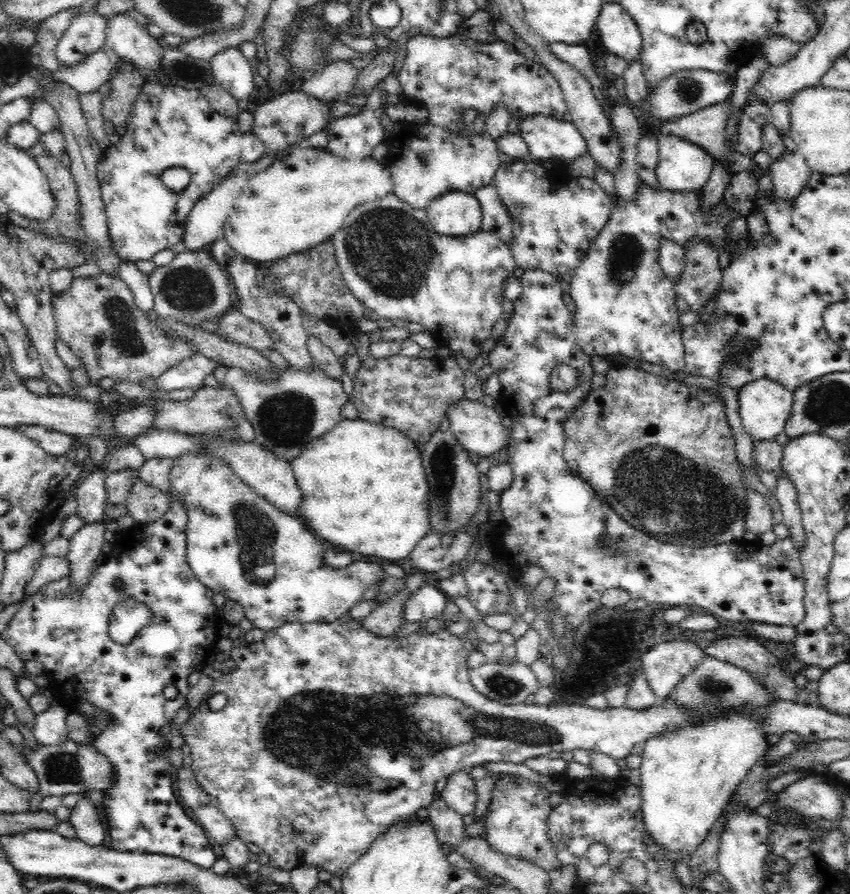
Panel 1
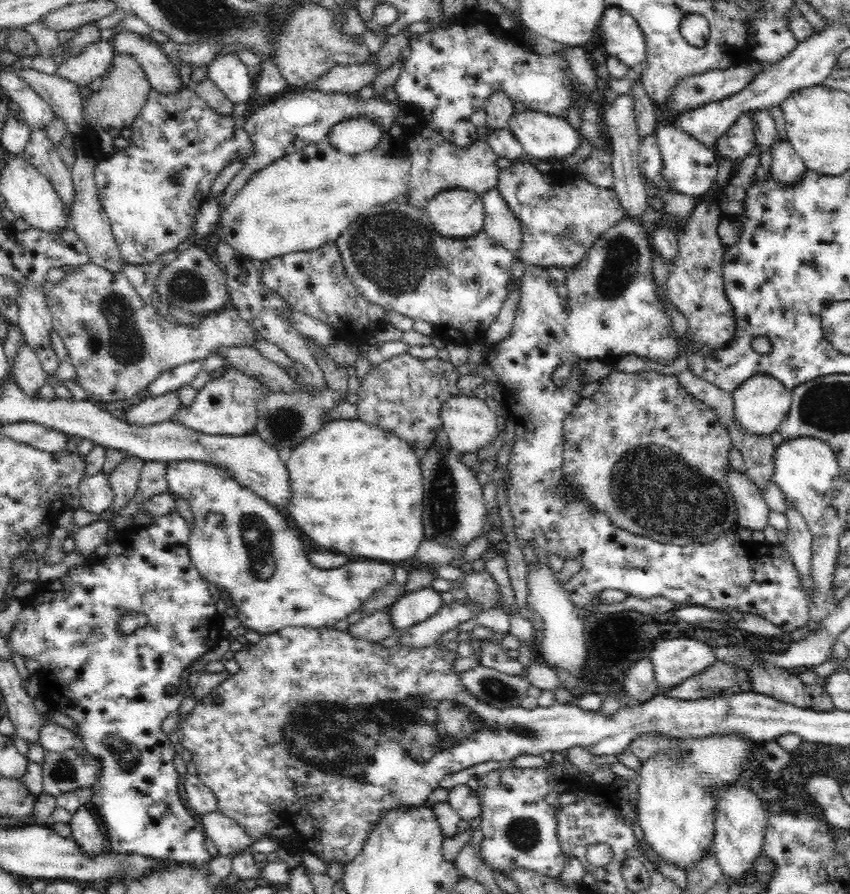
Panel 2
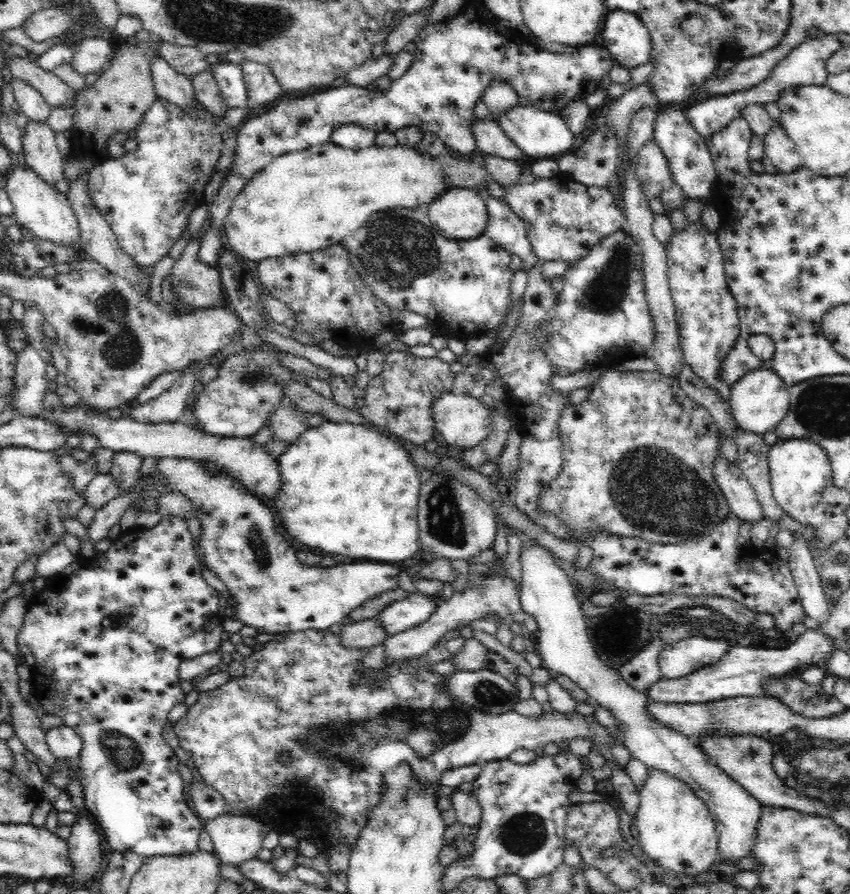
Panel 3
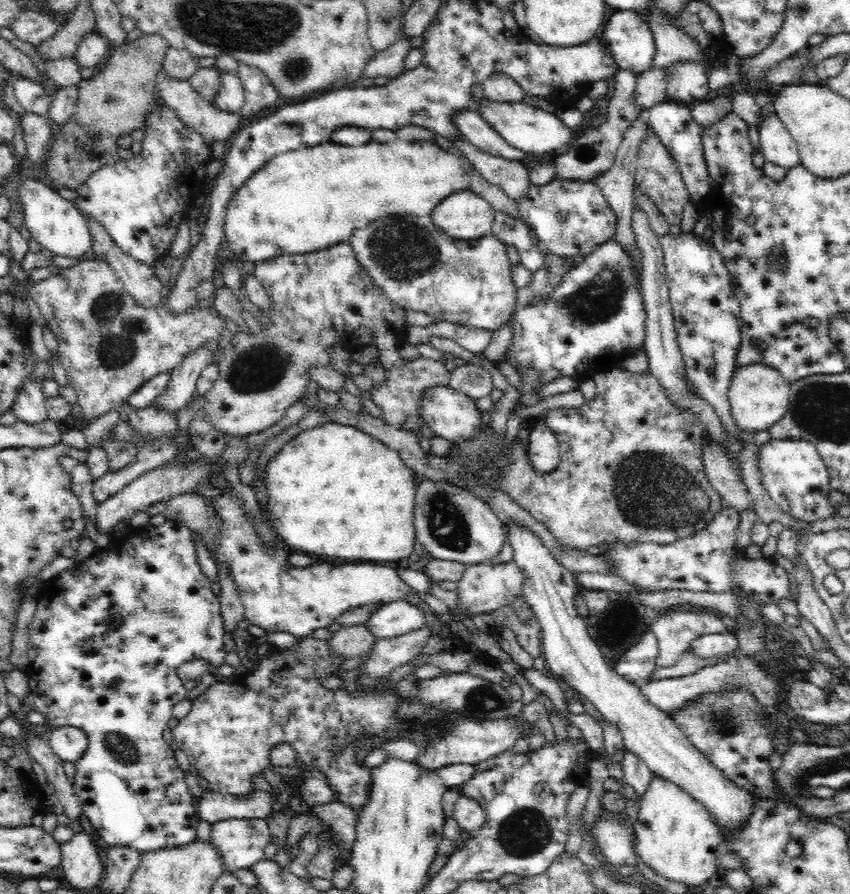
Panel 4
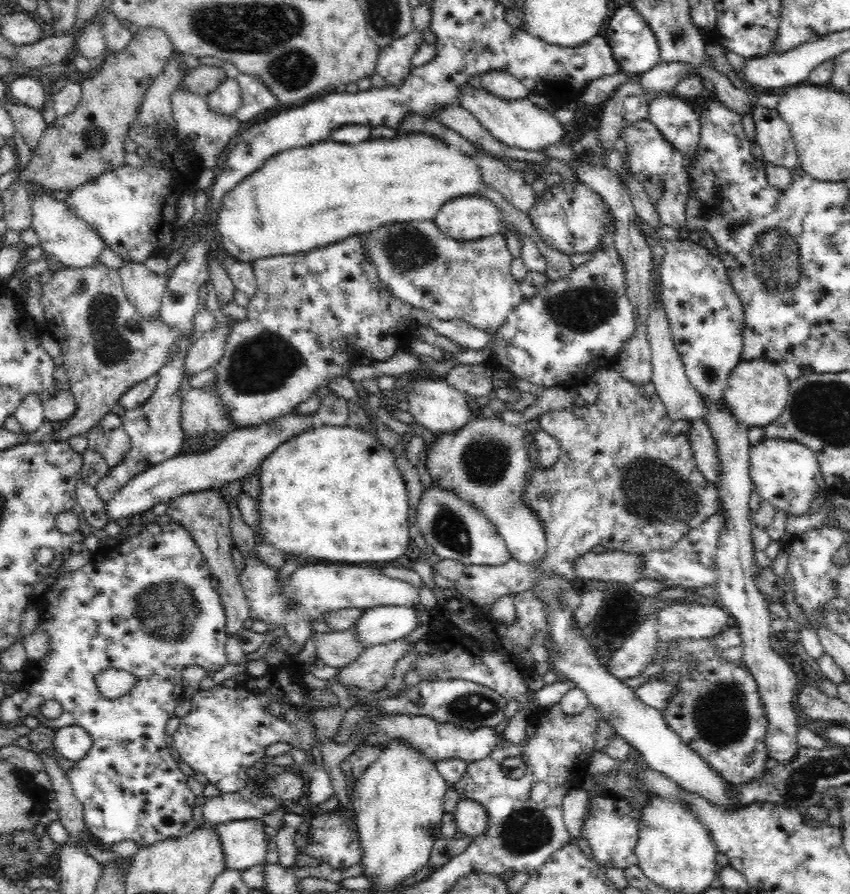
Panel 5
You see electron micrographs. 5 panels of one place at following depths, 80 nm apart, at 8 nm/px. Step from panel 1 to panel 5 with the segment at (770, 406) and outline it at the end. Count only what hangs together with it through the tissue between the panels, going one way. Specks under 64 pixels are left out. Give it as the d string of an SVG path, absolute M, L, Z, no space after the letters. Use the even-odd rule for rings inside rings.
M768 360L742 361L730 372L728 383L724 388L723 399L737 422L746 427L764 427L774 422L784 408L789 397L788 378L784 371Z

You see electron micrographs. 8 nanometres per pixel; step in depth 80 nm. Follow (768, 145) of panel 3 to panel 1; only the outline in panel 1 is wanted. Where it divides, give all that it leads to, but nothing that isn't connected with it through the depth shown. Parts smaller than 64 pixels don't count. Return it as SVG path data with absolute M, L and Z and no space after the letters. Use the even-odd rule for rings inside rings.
M785 149L768 168L773 192L785 202L792 202L800 194L806 180L810 178L810 172L804 157L788 149Z

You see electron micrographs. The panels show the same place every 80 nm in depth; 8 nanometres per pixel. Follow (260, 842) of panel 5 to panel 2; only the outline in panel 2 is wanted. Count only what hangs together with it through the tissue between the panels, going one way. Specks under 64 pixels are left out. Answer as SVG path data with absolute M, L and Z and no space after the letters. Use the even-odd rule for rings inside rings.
M220 812L204 814L197 818L203 825L205 835L210 836L216 845L219 855L232 860L234 856L244 852L251 851L251 854L254 854L252 846L256 840L252 839L232 818Z

